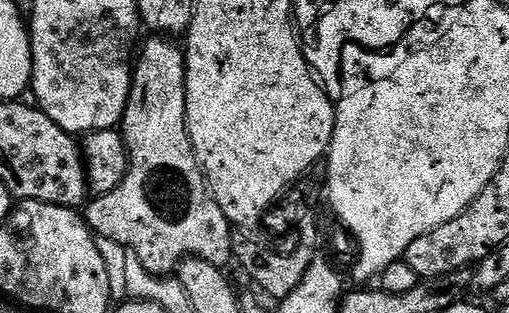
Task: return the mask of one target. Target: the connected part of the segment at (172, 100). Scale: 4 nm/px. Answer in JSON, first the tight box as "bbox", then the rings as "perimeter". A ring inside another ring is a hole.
{"bbox":[84,34,234,277],"perimeter":[[[158,34],[151,35],[149,38],[151,40],[148,41],[146,45],[144,45],[145,43],[141,45],[140,55],[133,65],[128,106],[120,123],[120,131],[126,143],[126,149],[130,151],[128,174],[124,178],[124,182],[120,182],[120,186],[116,186],[116,190],[112,190],[106,196],[91,199],[89,203],[85,205],[84,219],[86,223],[90,225],[90,230],[94,233],[95,237],[101,238],[103,241],[105,241],[104,239],[111,240],[112,243],[119,244],[119,249],[135,251],[137,257],[140,258],[140,262],[147,266],[152,266],[152,272],[155,276],[169,277],[182,261],[191,258],[203,260],[204,262],[212,262],[219,266],[226,266],[226,263],[231,263],[231,261],[234,260],[232,225],[230,219],[224,214],[224,210],[220,210],[220,206],[211,197],[210,188],[206,184],[206,176],[202,173],[202,168],[198,165],[198,159],[196,158],[194,147],[188,134],[188,126],[186,125],[186,53],[179,45],[177,48],[177,46],[170,41],[173,39],[163,38]]]}

